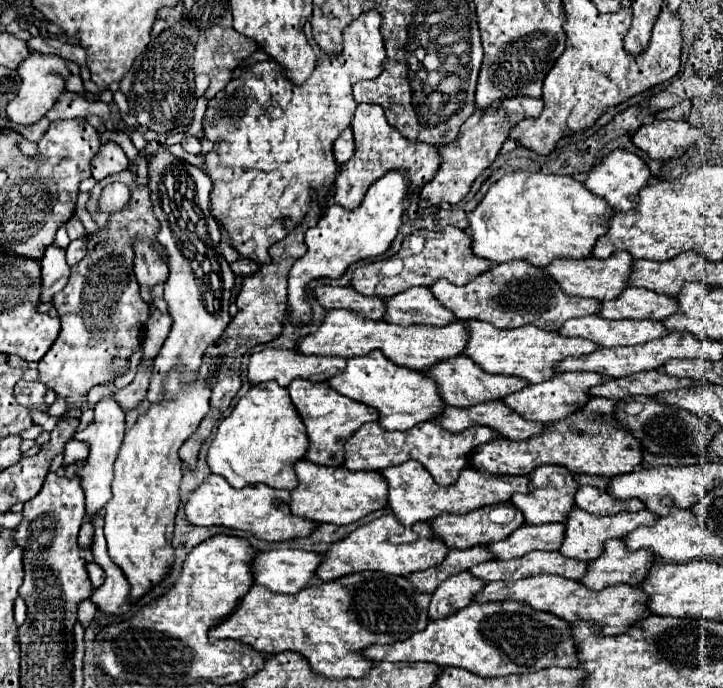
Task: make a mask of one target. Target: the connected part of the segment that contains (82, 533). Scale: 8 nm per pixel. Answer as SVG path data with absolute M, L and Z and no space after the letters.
M90 522L83 524L78 534L78 545L80 548L86 549L91 543L94 535L94 529Z

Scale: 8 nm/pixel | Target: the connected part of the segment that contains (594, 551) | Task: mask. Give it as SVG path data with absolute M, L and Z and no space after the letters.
M574 509L568 519L566 519L566 537L564 543L560 547L560 553L566 557L574 557L580 561L592 561L600 557L600 551L604 551L604 541L608 539L624 539L624 535L628 535L628 531L634 531L640 525L648 525L648 523L656 523L656 515L650 513L648 509L638 511L638 513L618 513L618 515L610 515L610 517L600 517L600 515L588 515L588 511L580 511Z

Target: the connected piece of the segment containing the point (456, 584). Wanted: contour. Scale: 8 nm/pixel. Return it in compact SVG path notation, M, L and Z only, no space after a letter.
M470 571L452 575L432 593L432 601L428 607L430 619L436 621L468 607L474 601L474 597L482 591L484 585L486 583L482 579L476 579Z

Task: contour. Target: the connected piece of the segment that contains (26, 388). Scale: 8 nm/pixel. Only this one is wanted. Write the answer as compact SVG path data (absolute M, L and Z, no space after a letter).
M20 379L14 387L14 397L20 405L24 407L36 407L40 411L48 411L48 405L44 403L44 393L46 393L46 387L40 385L38 381L34 383L28 383L24 379Z

